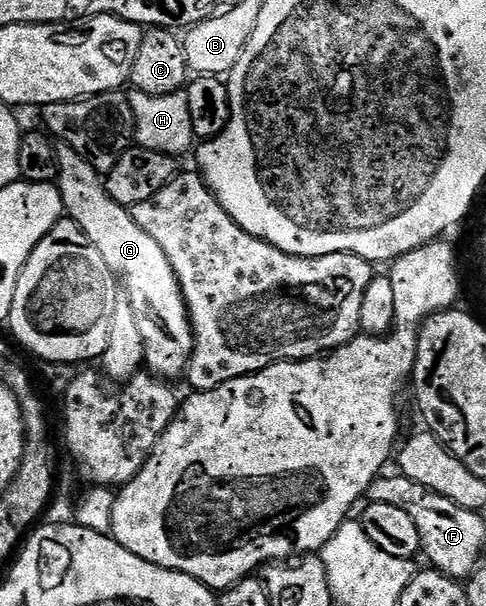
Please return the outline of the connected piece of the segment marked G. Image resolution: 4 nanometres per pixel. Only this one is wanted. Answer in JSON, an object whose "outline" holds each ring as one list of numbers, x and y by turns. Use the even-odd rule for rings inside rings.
{"outline":[[63,145,57,146,56,156,60,166,58,186,67,218,75,221,82,233,90,237,94,249,102,253,106,265,110,265,126,290,127,302,132,304,134,317,138,317,138,326,146,340,147,370,168,381,175,380,175,375,183,376,196,347,196,335,192,320,188,318,180,281,166,253,162,253,162,245,134,221,129,208,118,205,108,196,101,172,93,169,91,161]]}

